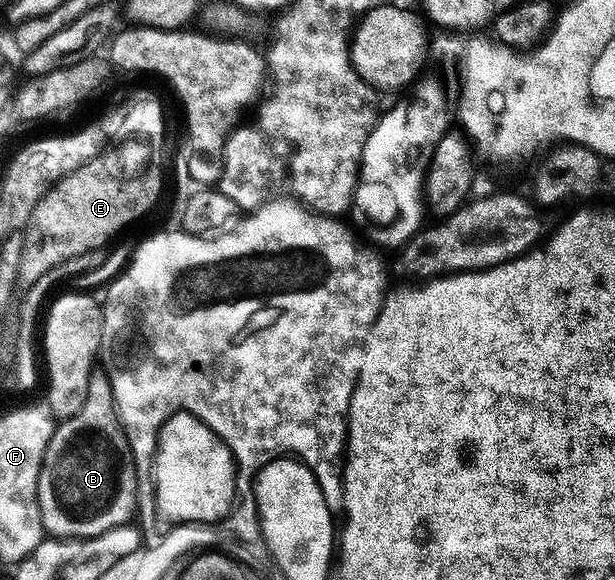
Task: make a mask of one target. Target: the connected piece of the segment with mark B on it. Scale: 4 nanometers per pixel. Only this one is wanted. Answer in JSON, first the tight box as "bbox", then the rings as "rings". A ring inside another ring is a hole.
{"bbox":[38,371,137,539],"rings":[[[94,371],[80,411],[57,422],[46,448],[38,476],[42,527],[58,539],[95,537],[127,524],[135,516],[136,503],[137,467],[114,407],[110,378]]]}

